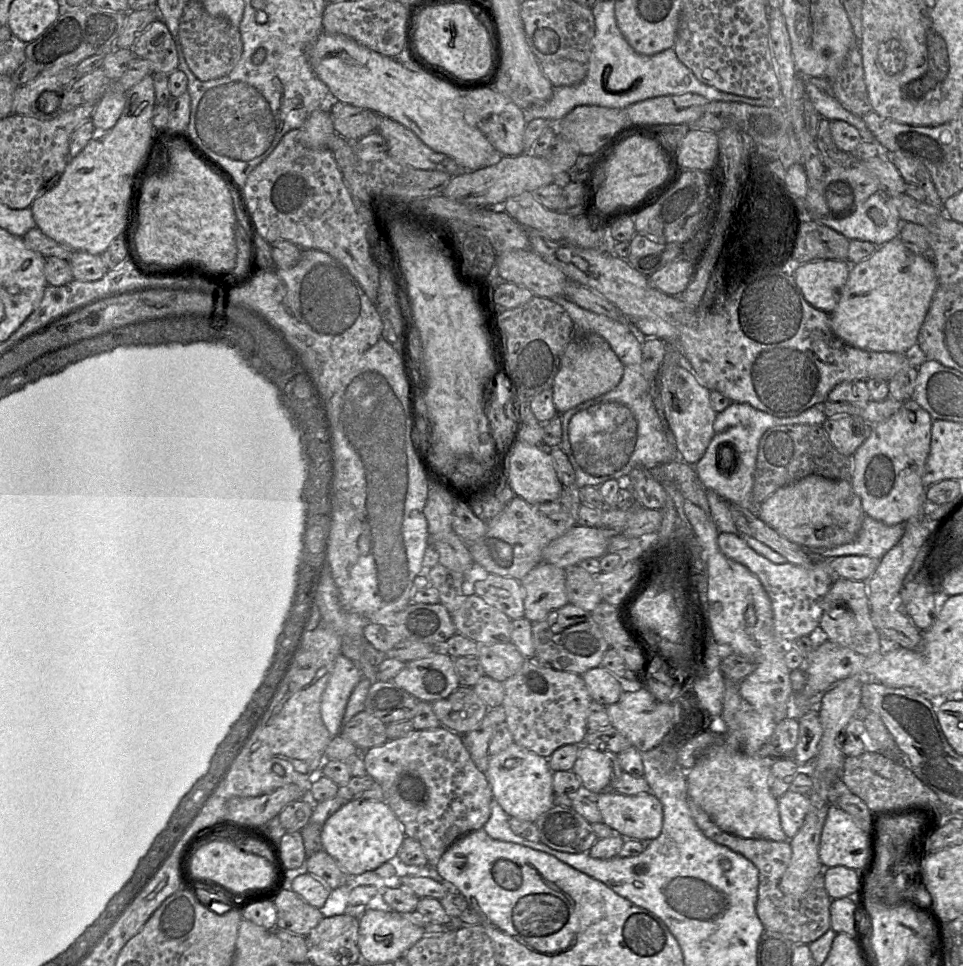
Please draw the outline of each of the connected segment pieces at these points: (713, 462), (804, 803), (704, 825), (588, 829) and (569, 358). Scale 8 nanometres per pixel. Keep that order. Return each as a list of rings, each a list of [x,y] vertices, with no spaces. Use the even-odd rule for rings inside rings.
[[[731,403],[717,414],[713,424],[714,434],[703,457],[694,465],[697,476],[706,490],[715,491],[728,503],[736,503],[758,514],[758,506],[752,498],[752,488],[762,435],[780,425],[820,425],[826,421],[824,404],[816,404],[793,417],[775,417],[746,403]]]
[[[789,790],[778,799],[778,808],[782,829],[790,840],[801,829],[811,808],[811,800]]]
[[[690,797],[689,807],[692,818],[706,837],[743,855],[757,867],[759,871],[759,886],[756,912],[765,929],[781,933],[794,944],[809,944],[824,935],[831,928],[830,906],[832,899],[825,889],[823,873],[817,875],[809,888],[800,895],[786,895],[779,888],[780,880],[787,870],[792,857],[792,848],[789,840],[779,842],[766,839],[742,838],[720,829],[712,818],[699,805],[692,801]]]
[[[554,805],[534,823],[540,842],[558,851],[588,852],[598,840],[591,823],[572,807]]]
[[[575,334],[563,352],[552,386],[553,402],[558,414],[610,392],[618,386],[623,373],[623,364],[602,337]]]

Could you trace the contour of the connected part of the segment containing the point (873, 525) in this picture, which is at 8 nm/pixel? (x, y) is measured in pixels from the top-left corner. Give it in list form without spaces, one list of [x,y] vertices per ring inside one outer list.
[[[865,515],[858,536],[850,543],[833,548],[809,549],[827,559],[839,556],[862,555],[880,560],[902,538],[905,523],[887,525]]]

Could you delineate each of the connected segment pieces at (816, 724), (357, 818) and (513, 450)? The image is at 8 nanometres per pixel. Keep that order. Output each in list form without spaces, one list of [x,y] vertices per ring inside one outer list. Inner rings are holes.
[[[811,709],[798,719],[798,741],[793,759],[799,765],[811,764],[817,756],[823,729],[817,709]]]
[[[351,800],[331,815],[320,830],[322,847],[346,872],[354,877],[374,871],[386,862],[396,862],[397,854],[406,835],[402,826],[385,801]]]
[[[519,436],[502,455],[500,468],[515,496],[537,504],[554,501],[561,495],[564,487],[557,476],[549,449],[553,448],[524,443]]]

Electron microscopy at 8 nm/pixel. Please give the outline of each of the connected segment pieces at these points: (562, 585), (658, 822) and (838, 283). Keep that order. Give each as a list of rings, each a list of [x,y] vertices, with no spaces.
[[[541,562],[520,580],[524,592],[524,617],[532,623],[544,620],[552,611],[569,603],[566,591],[567,570],[547,562]]]
[[[617,792],[594,795],[603,818],[603,823],[614,829],[625,839],[636,839],[644,843],[656,839],[663,826],[663,805],[652,793],[624,795]]]
[[[817,260],[802,264],[794,279],[806,301],[816,309],[831,314],[848,280],[851,265],[842,260]]]

